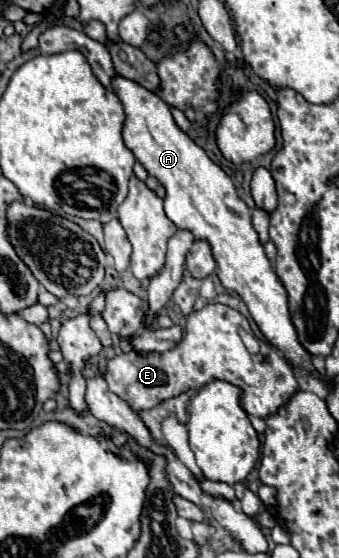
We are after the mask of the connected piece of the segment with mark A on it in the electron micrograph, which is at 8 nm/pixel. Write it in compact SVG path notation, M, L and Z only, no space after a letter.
M119 75L113 79L113 89L121 99L127 115L123 129L125 145L147 169L147 173L165 187L167 217L179 229L191 231L197 241L207 241L211 245L221 285L239 293L269 343L275 349L283 351L285 359L293 361L295 365L303 365L315 377L321 377L311 365L311 355L297 341L297 333L287 309L287 291L273 273L271 261L267 259L263 245L259 243L257 233L251 225L249 207L239 199L233 181L175 123L171 107L159 95Z

